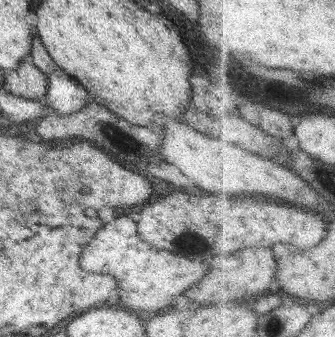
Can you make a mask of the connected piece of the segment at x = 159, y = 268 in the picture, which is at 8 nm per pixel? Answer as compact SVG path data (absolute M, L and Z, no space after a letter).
M121 214L97 231L81 255L81 265L87 272L109 273L115 277L118 294L125 297L123 300L131 306L132 311L150 316L155 314L151 311L167 307L173 297L187 291L209 271L205 261L191 261L143 241L137 231L137 223L126 214Z

